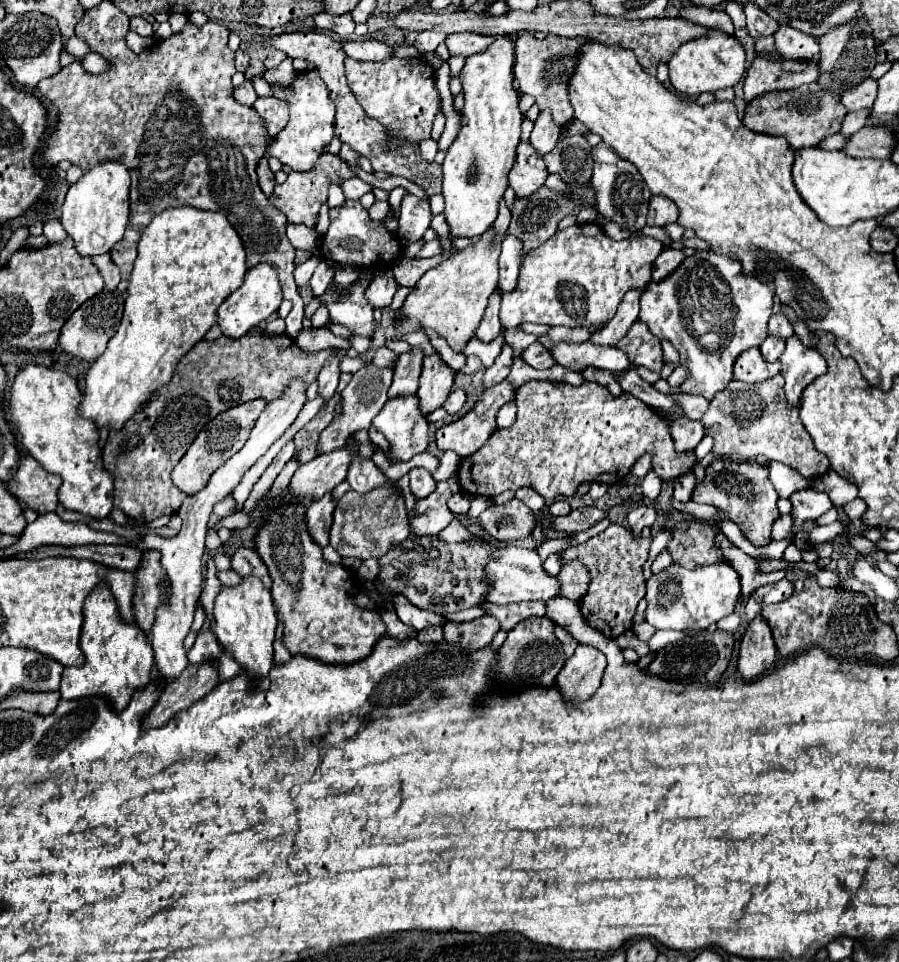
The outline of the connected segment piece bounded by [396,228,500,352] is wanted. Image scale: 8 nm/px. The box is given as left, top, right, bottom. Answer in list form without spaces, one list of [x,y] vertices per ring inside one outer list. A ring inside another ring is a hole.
[[[486,230],[472,246],[450,252],[436,266],[430,268],[418,282],[418,286],[408,294],[402,310],[408,314],[404,322],[398,322],[400,332],[416,332],[418,328],[434,328],[440,332],[454,352],[462,352],[466,342],[474,336],[476,326],[486,310],[490,294],[498,288],[498,256],[500,246],[494,240],[494,230]]]

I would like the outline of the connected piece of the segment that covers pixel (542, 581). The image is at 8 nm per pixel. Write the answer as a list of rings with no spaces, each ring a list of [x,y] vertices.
[[[470,540],[470,544],[484,546],[494,556],[494,560],[486,566],[486,576],[488,576],[488,582],[492,588],[492,592],[488,594],[488,602],[494,602],[494,604],[510,604],[510,602],[522,602],[522,600],[544,600],[546,602],[556,596],[562,596],[558,578],[550,576],[544,570],[542,558],[538,556],[536,550],[518,548],[518,546],[494,548],[494,546],[480,542],[480,540]]]

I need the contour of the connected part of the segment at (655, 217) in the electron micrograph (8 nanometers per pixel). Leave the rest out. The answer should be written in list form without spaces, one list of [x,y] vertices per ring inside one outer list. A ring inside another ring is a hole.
[[[666,196],[650,198],[650,210],[648,210],[648,218],[646,218],[648,226],[666,226],[676,220],[678,220],[678,210],[670,198],[666,198]]]

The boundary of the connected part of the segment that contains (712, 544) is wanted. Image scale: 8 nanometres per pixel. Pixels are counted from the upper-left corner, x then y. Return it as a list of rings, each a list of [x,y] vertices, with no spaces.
[[[668,518],[662,528],[672,534],[670,542],[666,544],[666,550],[672,554],[672,564],[690,570],[706,564],[730,564],[730,560],[716,546],[716,536],[720,532],[718,522],[704,522],[698,518]]]

